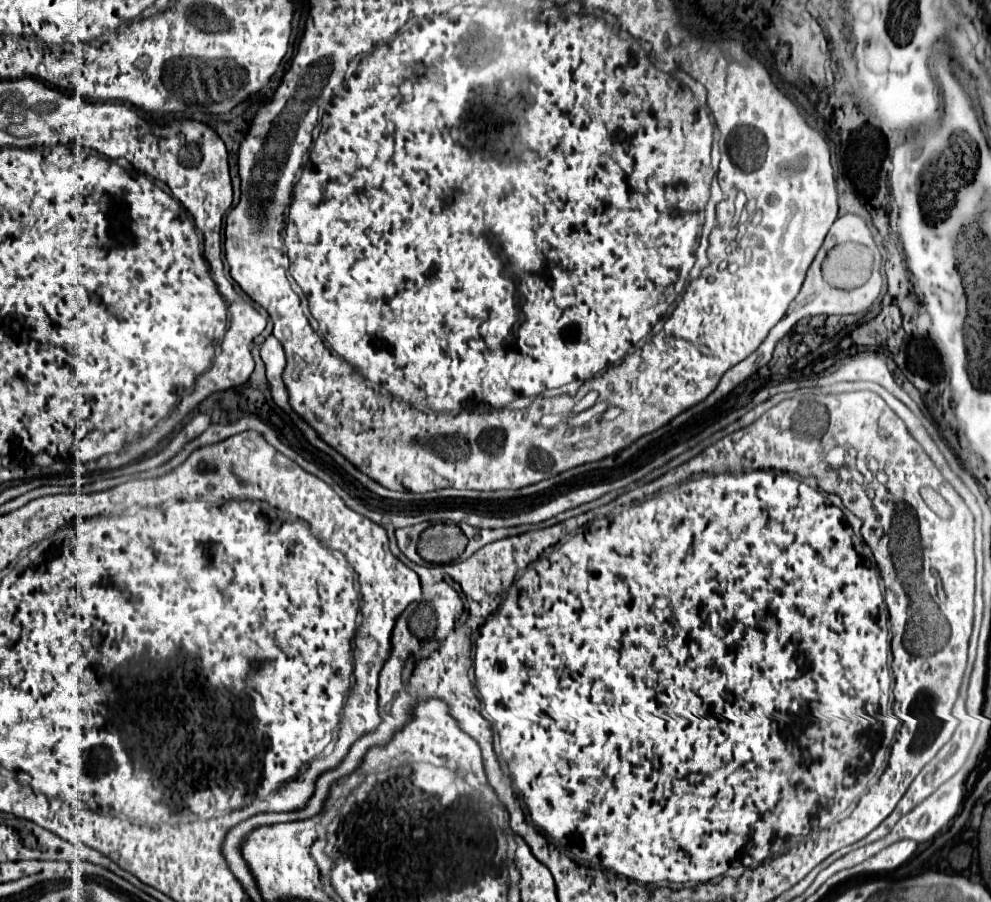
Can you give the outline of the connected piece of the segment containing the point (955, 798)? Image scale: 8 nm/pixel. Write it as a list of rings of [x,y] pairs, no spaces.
[[[956,773],[952,779],[948,779],[944,785],[940,785],[938,791],[934,791],[928,799],[924,799],[918,807],[914,807],[908,815],[904,815],[904,817],[896,823],[896,827],[894,827],[886,837],[882,837],[880,841],[874,841],[874,843],[870,843],[870,845],[864,845],[864,847],[860,847],[860,849],[850,851],[848,855],[844,855],[844,859],[834,861],[834,865],[830,865],[830,867],[826,867],[826,869],[840,869],[842,861],[850,861],[852,865],[858,865],[858,863],[866,861],[868,857],[876,855],[880,849],[884,849],[884,847],[888,847],[888,845],[900,841],[900,839],[914,839],[914,841],[918,841],[918,843],[930,841],[930,839],[936,837],[942,829],[950,827],[950,821],[960,813],[962,799],[964,799],[964,787],[962,787],[962,783],[960,783],[960,773]]]

